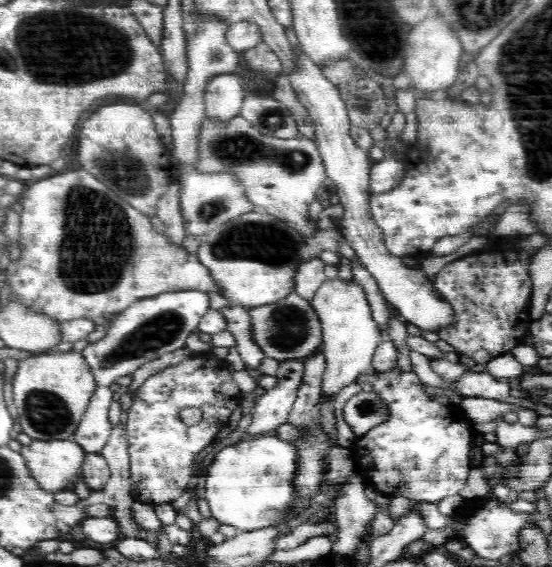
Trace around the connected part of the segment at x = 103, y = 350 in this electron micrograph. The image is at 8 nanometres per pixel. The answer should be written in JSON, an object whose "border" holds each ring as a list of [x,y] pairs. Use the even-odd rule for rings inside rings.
{"border":[[[183,290],[135,301],[119,312],[109,327],[107,339],[90,342],[82,351],[93,368],[97,384],[111,385],[118,376],[135,371],[163,353],[186,347],[187,337],[197,331],[200,321],[209,311],[209,301],[208,293]]]}

